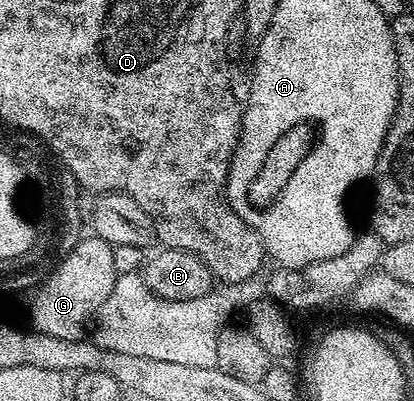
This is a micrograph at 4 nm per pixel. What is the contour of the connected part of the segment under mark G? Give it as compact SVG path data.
M96 237L79 240L77 249L61 261L57 275L47 279L49 286L38 296L37 304L33 303L27 308L27 311L34 314L39 328L53 335L65 336L66 341L82 338L81 326L96 316L103 301L111 297L111 289L115 289L118 273L113 248L112 243Z

